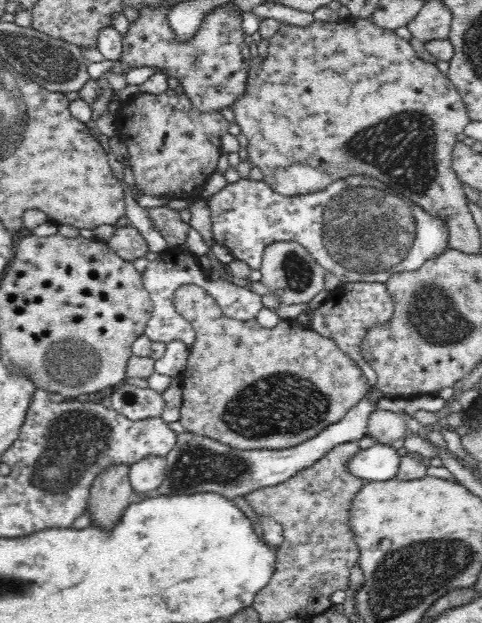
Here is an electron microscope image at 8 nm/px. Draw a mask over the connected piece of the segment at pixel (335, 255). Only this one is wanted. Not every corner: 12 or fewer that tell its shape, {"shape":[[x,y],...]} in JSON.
{"shape":[[350,175],[206,199],[215,241],[260,269],[295,241],[342,283],[384,284],[449,249],[448,226]]}

